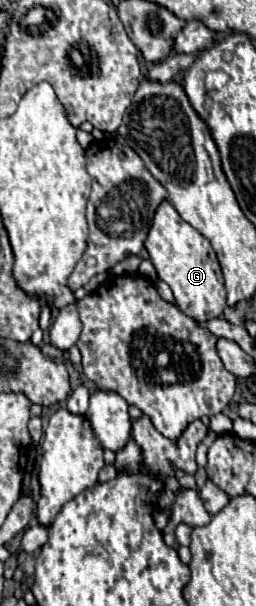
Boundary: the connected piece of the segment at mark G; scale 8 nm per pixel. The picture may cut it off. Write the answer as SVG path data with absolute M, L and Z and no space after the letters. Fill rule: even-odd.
M163 201L159 205L145 241L145 249L149 251L149 259L153 261L159 279L163 279L171 287L175 303L185 315L189 315L195 321L223 317L227 301L217 255L211 243L187 221L183 221L171 203Z

